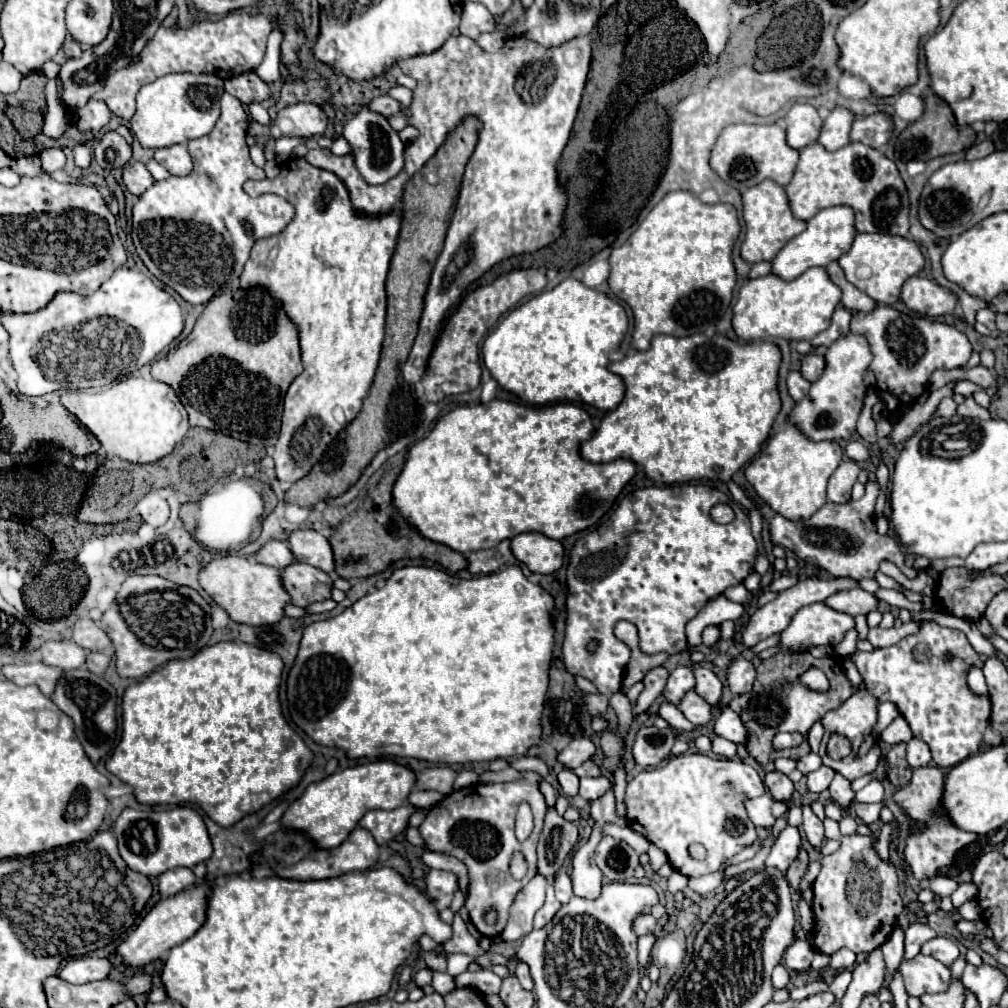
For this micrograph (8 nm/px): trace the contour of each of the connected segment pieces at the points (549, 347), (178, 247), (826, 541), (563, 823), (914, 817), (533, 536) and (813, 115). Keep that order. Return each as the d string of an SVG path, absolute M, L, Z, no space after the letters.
M566 278L556 288L546 290L514 308L484 340L482 360L502 390L516 394L528 404L574 402L590 404L598 410L614 410L624 398L622 378L608 370L608 354L616 350L626 334L628 318L624 308L602 292L596 292L574 278Z
M222 96L222 114L208 136L190 140L186 144L194 168L186 176L170 176L166 180L154 182L132 208L132 240L138 256L148 266L148 270L160 278L164 284L174 288L190 304L206 304L220 290L230 288L242 274L242 268L250 256L256 240L276 236L294 218L294 206L276 194L262 194L252 198L244 192L242 184L248 178L264 178L264 170L254 166L246 144L248 114L238 98Z
M868 480L865 494L860 500L846 504L826 502L812 518L804 522L790 522L776 514L770 520L770 538L774 544L792 550L800 560L814 562L818 568L828 570L834 578L874 578L878 564L890 560L894 564L904 564L904 554L898 542L890 536L880 536L874 526L874 504L880 492L876 480Z
M548 808L544 830L538 840L538 874L554 876L578 842L578 828Z
M922 766L922 768L914 770L910 784L894 794L894 800L904 808L904 812L910 816L910 820L914 824L906 838L904 856L912 870L912 876L916 880L928 880L928 878L936 876L936 872L940 868L950 866L954 862L954 856L960 848L964 848L976 840L976 834L956 828L944 814L944 810L940 806L942 786L944 786L942 770L936 766Z
M528 532L512 538L512 554L536 574L552 574L564 562L564 548L558 540L550 540L544 534Z
M796 102L786 112L784 124L786 124L786 144L790 144L790 148L794 150L802 150L804 146L816 142L822 128L822 120L816 108L806 102Z

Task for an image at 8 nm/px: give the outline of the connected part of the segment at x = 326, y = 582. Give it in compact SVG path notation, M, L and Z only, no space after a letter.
M294 562L282 570L282 586L294 606L308 606L330 598L332 578L310 564Z

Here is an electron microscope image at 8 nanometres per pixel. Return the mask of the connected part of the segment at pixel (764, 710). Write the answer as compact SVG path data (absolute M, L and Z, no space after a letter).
M776 654L768 660L764 660L758 668L756 668L756 682L754 682L754 688L750 692L750 702L748 702L748 694L744 696L736 696L732 702L730 702L730 708L734 712L738 712L738 716L742 718L742 724L748 732L748 740L746 740L746 750L748 754L760 764L760 766L766 766L770 760L778 758L778 756L790 756L790 758L802 758L810 752L810 746L806 742L802 742L798 748L792 748L792 750L784 750L784 752L774 752L772 750L772 736L778 732L776 728L776 710L778 714L784 710L784 722L782 724L782 732L800 732L804 738L808 734L808 730L812 728L812 724L822 718L828 710L836 708L840 702L844 702L846 698L850 698L856 688L850 686L844 670L840 664L836 664L834 660L830 658L822 658L816 662L818 668L822 668L830 680L830 690L828 694L824 696L814 696L818 692L812 692L808 688L804 688L800 682L798 682L798 676L792 672L792 654Z

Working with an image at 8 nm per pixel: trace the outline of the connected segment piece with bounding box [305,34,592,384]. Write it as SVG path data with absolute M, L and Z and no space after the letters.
M452 34L432 54L398 60L402 72L412 76L418 86L410 108L402 110L400 116L392 116L390 124L394 130L412 124L420 136L406 144L404 168L394 180L380 186L366 184L351 153L335 156L329 150L316 148L305 156L312 166L330 170L344 180L356 212L382 214L400 204L404 184L412 178L412 172L418 172L436 153L446 134L456 126L456 120L474 114L484 124L476 150L466 164L462 192L442 254L434 264L416 342L402 368L402 376L408 384L420 382L446 312L472 282L500 260L546 248L564 234L562 220L568 196L558 182L556 166L568 144L586 86L590 50L592 40L588 36L572 38L556 48L544 48L522 38L508 38L498 52L488 54L480 50L472 38Z

